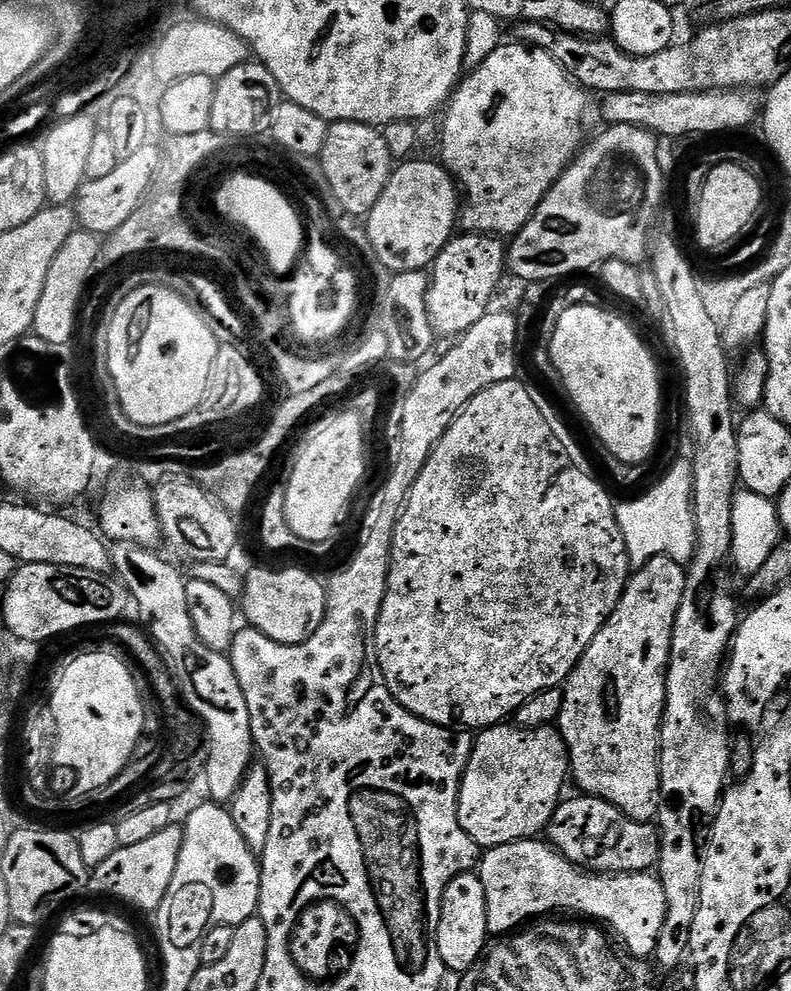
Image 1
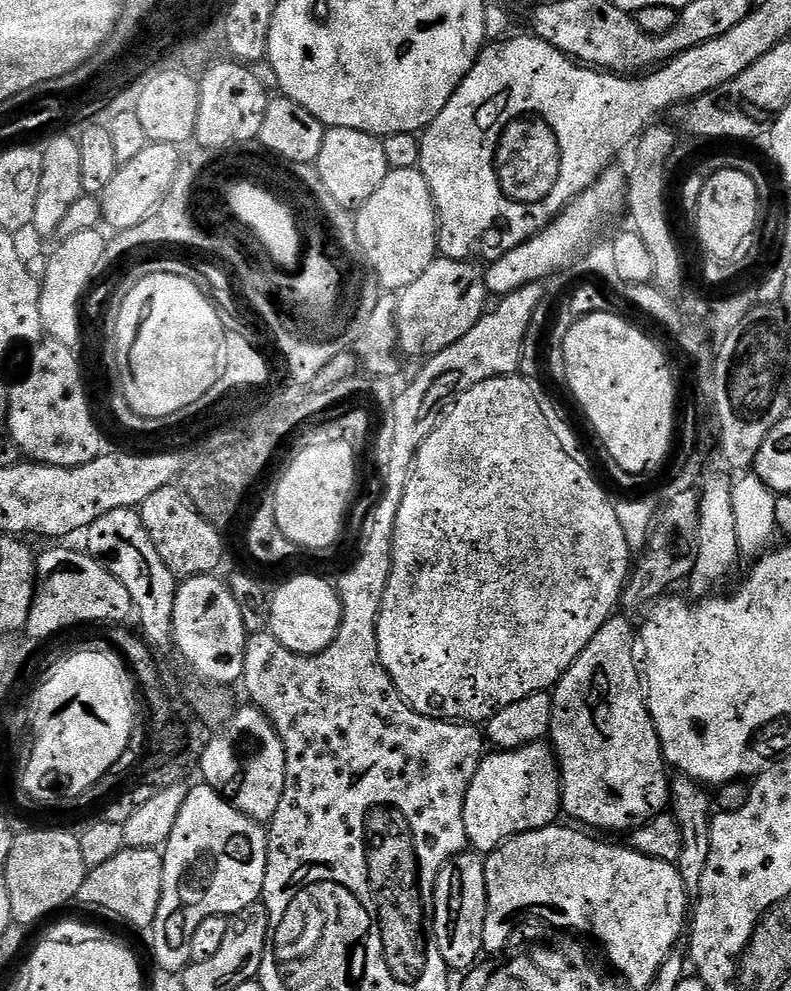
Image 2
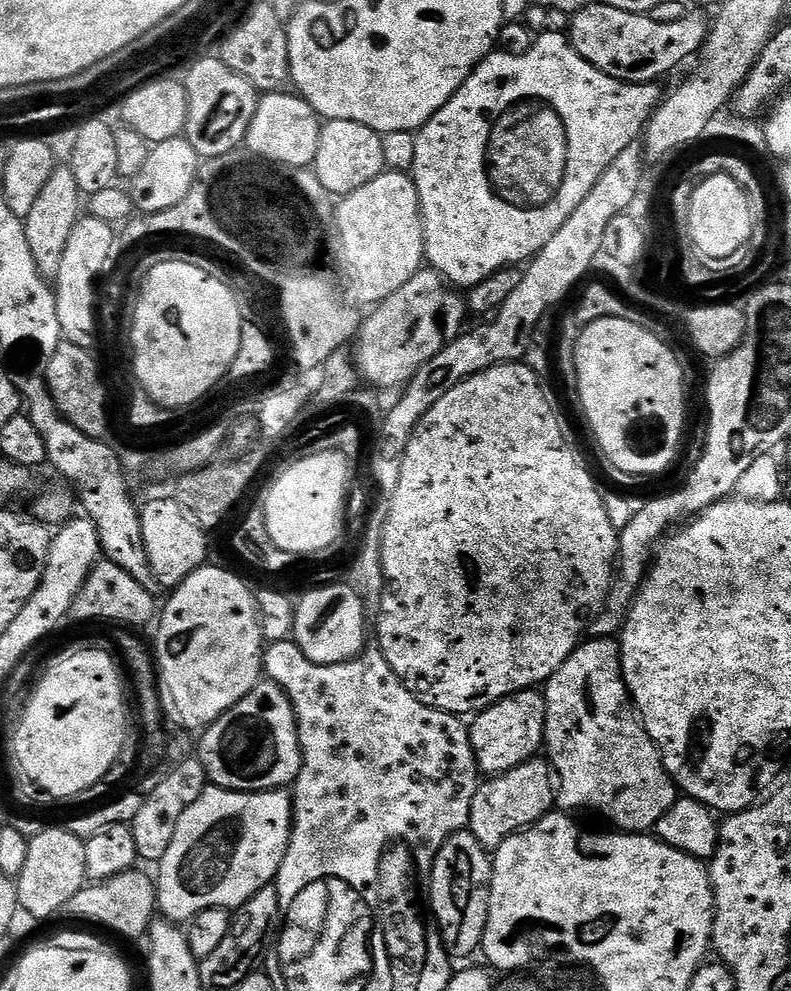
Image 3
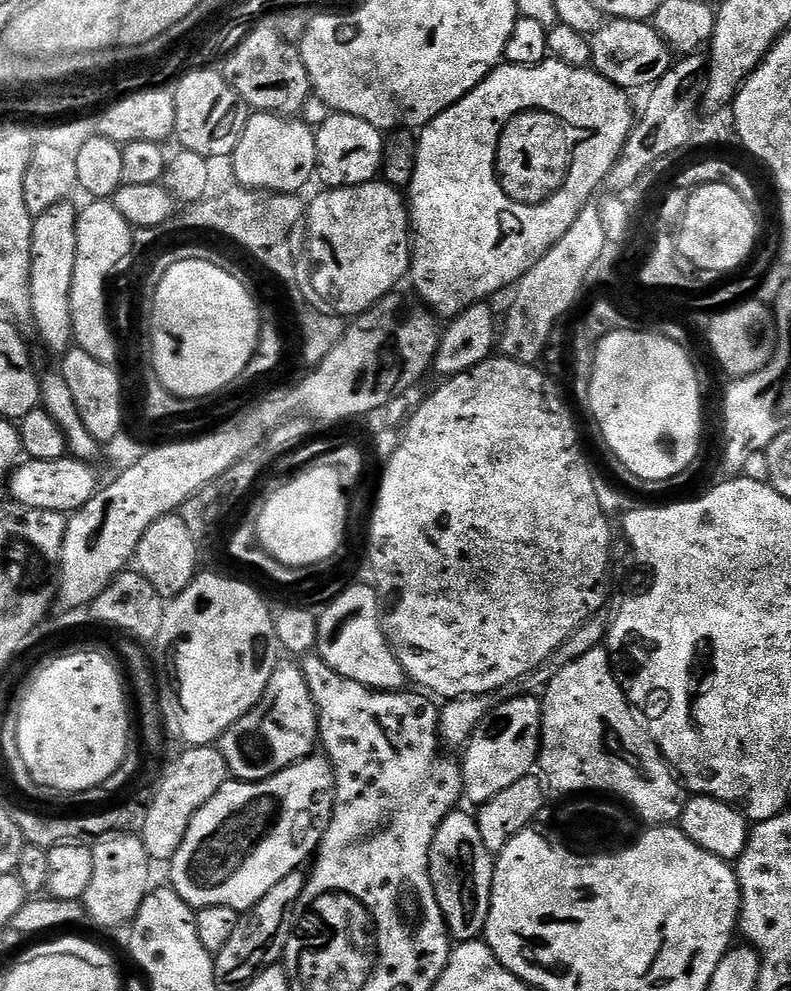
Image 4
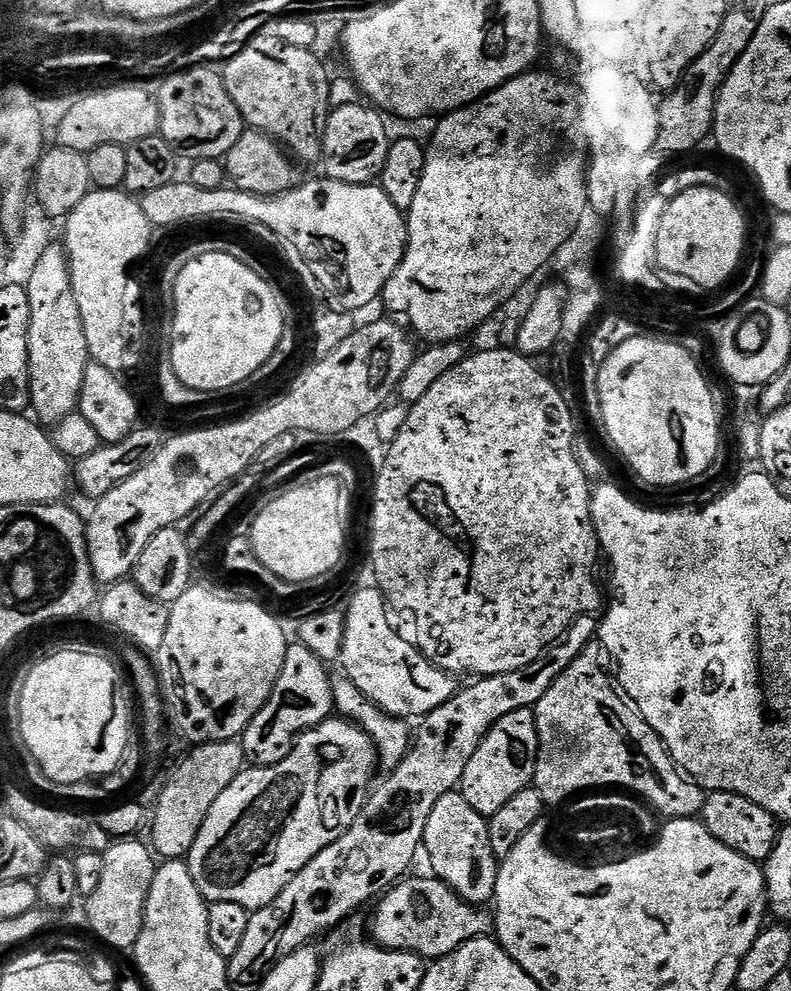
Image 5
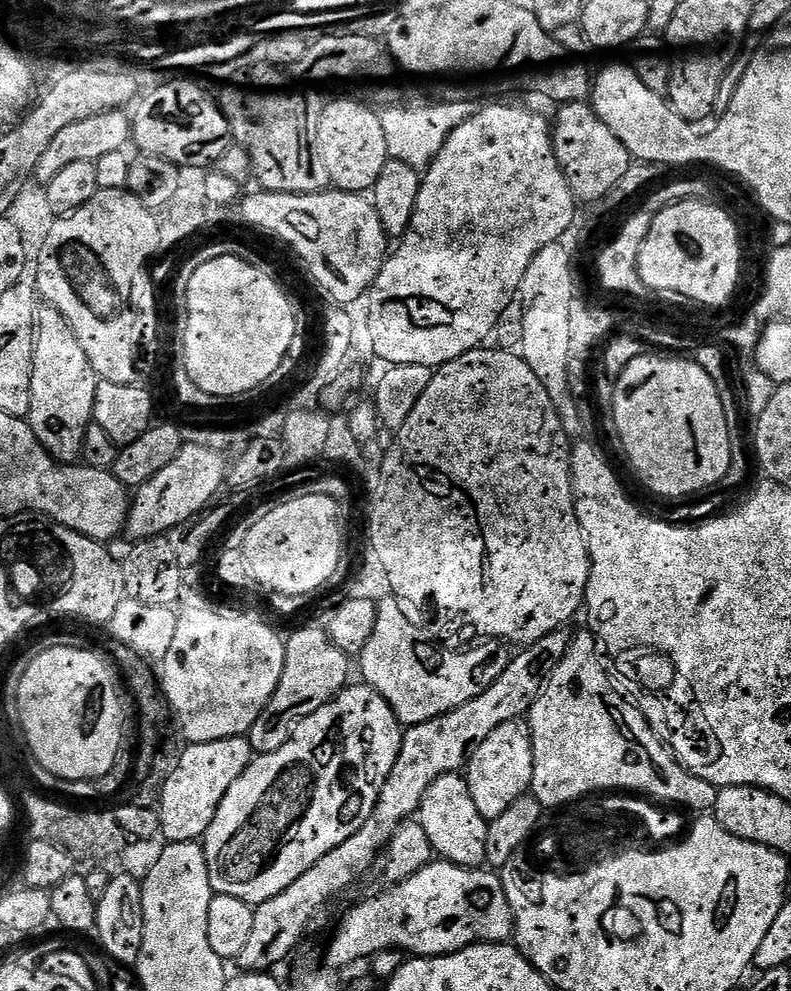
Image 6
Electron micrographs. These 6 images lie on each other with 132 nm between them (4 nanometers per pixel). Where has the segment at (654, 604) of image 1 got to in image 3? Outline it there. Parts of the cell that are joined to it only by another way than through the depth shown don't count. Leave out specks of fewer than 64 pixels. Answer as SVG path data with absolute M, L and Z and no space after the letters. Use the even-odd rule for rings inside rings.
M588 638L581 643L579 648L572 651L572 657L561 666L551 678L546 682L546 687L542 692L544 705L546 706L546 722L544 723L544 748L546 749L546 759L558 781L558 787L554 792L554 804L559 811L565 814L576 814L579 808L589 808L592 812L597 812L600 816L605 816L612 823L613 829L619 830L624 834L648 834L655 829L658 821L674 806L678 799L678 789L676 783L672 781L672 775L666 770L662 762L660 752L656 749L655 742L650 738L650 734L640 723L634 705L628 694L628 687L622 674L620 665L620 646L612 638Z

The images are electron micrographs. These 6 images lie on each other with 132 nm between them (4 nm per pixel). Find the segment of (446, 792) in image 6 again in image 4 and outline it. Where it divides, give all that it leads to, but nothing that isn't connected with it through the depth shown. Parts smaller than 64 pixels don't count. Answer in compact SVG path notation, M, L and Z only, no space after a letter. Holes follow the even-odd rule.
M457 810L447 816L442 826L438 826L432 843L430 874L444 921L457 941L474 940L483 933L492 897L493 867L493 853L488 852L482 842L475 815L467 816L463 810Z

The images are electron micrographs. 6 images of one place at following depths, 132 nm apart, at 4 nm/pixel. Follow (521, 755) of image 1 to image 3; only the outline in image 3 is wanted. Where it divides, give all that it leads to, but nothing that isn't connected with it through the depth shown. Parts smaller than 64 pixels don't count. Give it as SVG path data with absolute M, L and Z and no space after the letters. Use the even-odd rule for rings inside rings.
M533 758L501 776L485 779L474 794L468 828L484 849L495 850L507 836L539 822L554 808L554 776L547 759Z

